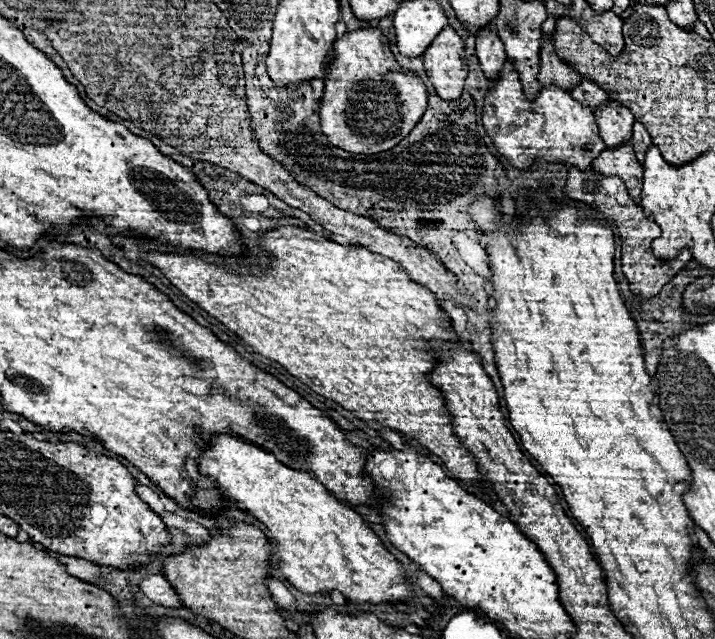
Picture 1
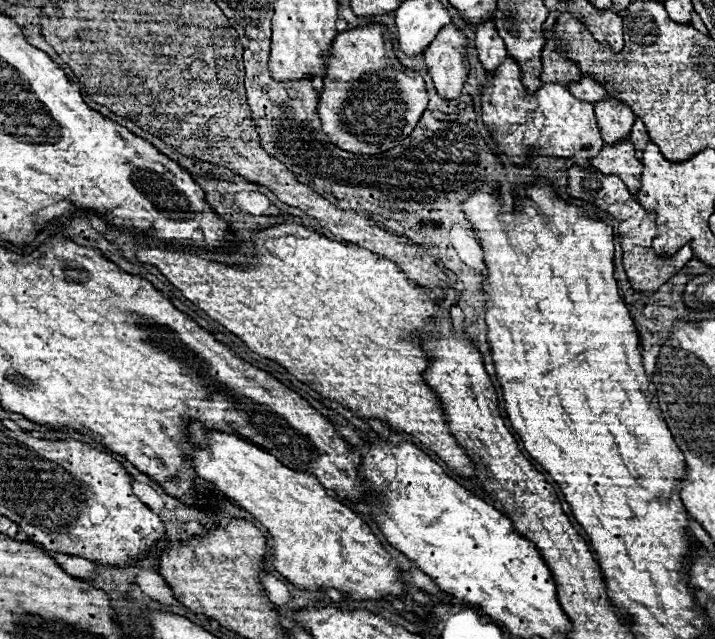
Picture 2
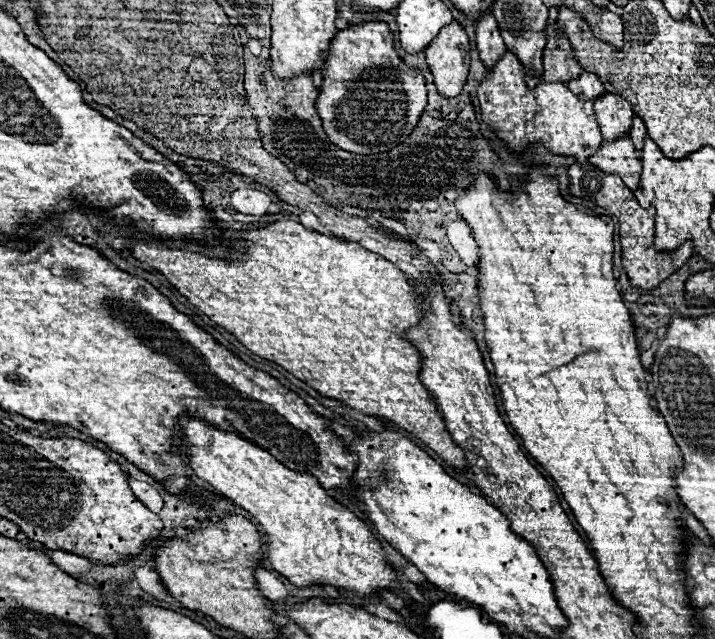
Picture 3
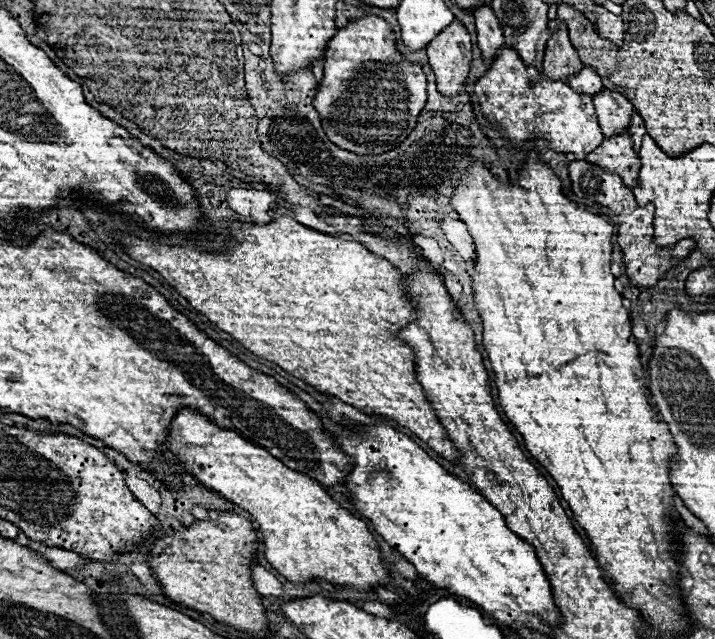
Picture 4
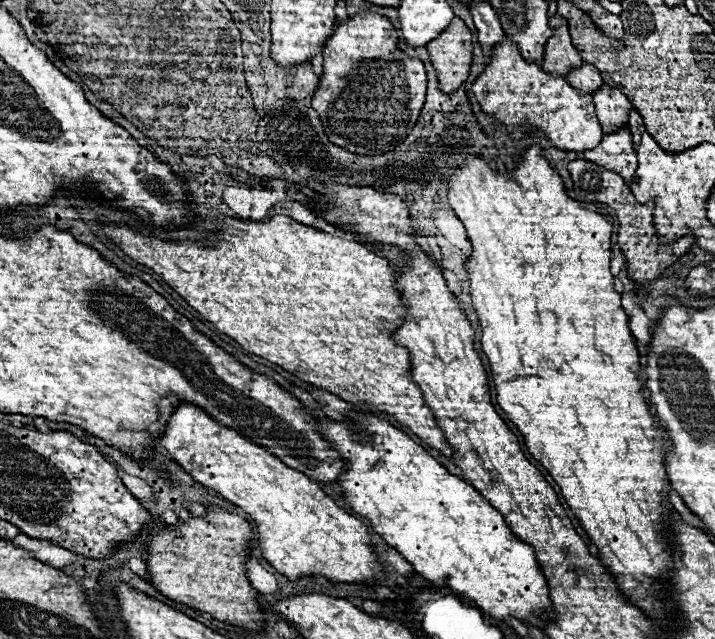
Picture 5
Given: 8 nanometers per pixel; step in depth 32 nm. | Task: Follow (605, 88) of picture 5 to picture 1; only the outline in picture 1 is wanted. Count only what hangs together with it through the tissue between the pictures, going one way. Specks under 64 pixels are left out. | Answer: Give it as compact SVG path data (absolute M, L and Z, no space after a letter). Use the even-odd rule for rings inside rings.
M608 100L604 106L596 108L594 116L606 146L618 146L622 142L630 142L630 134L636 118L630 114L626 106Z

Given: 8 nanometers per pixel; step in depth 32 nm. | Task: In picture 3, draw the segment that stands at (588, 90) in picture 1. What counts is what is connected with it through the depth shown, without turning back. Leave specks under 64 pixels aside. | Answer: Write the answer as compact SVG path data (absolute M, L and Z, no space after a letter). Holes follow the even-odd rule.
M584 70L576 80L568 82L568 86L570 86L570 90L572 90L574 94L578 94L580 98L590 98L590 100L598 98L598 96L604 92L604 86L602 86L600 78L598 78L596 74L588 72L588 70Z

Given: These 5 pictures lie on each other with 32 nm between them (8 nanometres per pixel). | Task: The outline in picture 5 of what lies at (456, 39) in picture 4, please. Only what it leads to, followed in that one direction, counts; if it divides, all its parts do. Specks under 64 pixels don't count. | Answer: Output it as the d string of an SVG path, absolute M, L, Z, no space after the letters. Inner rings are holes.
M454 18L426 48L438 74L440 88L446 94L452 94L466 82L472 64L472 34L468 26L464 20Z

